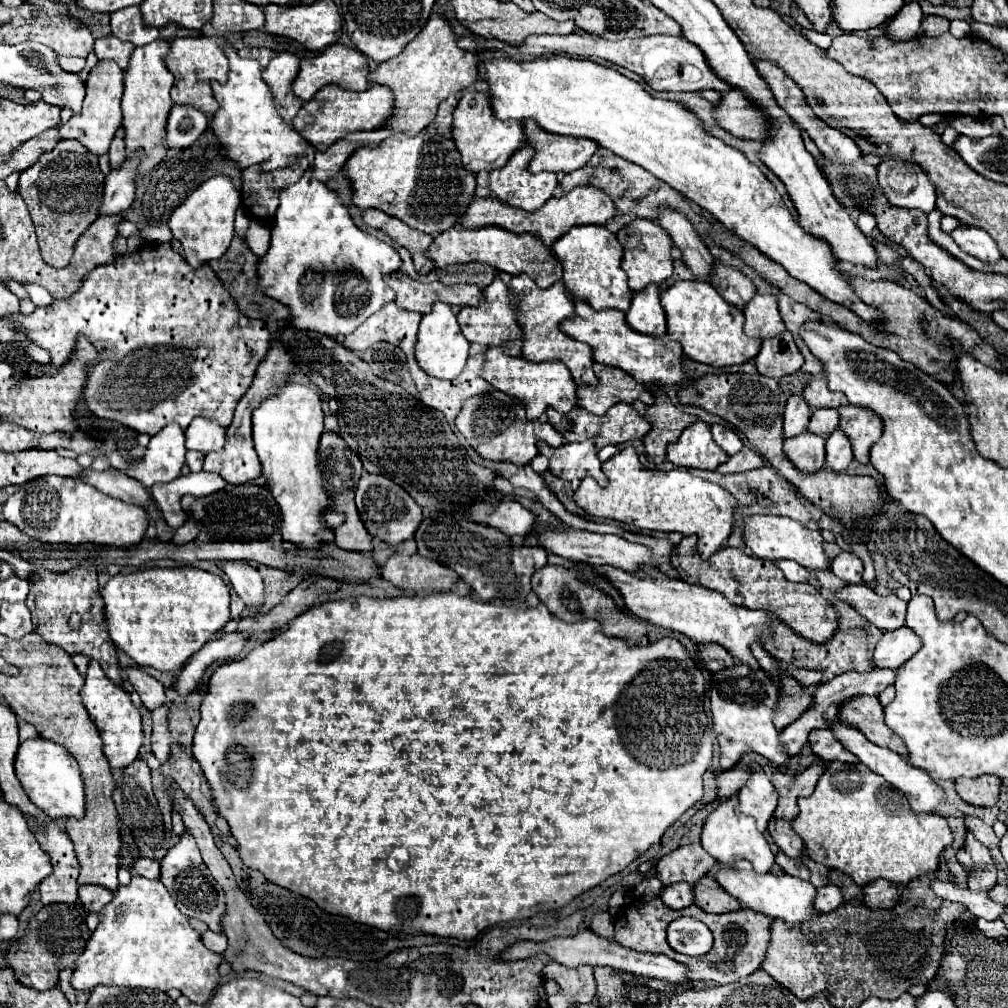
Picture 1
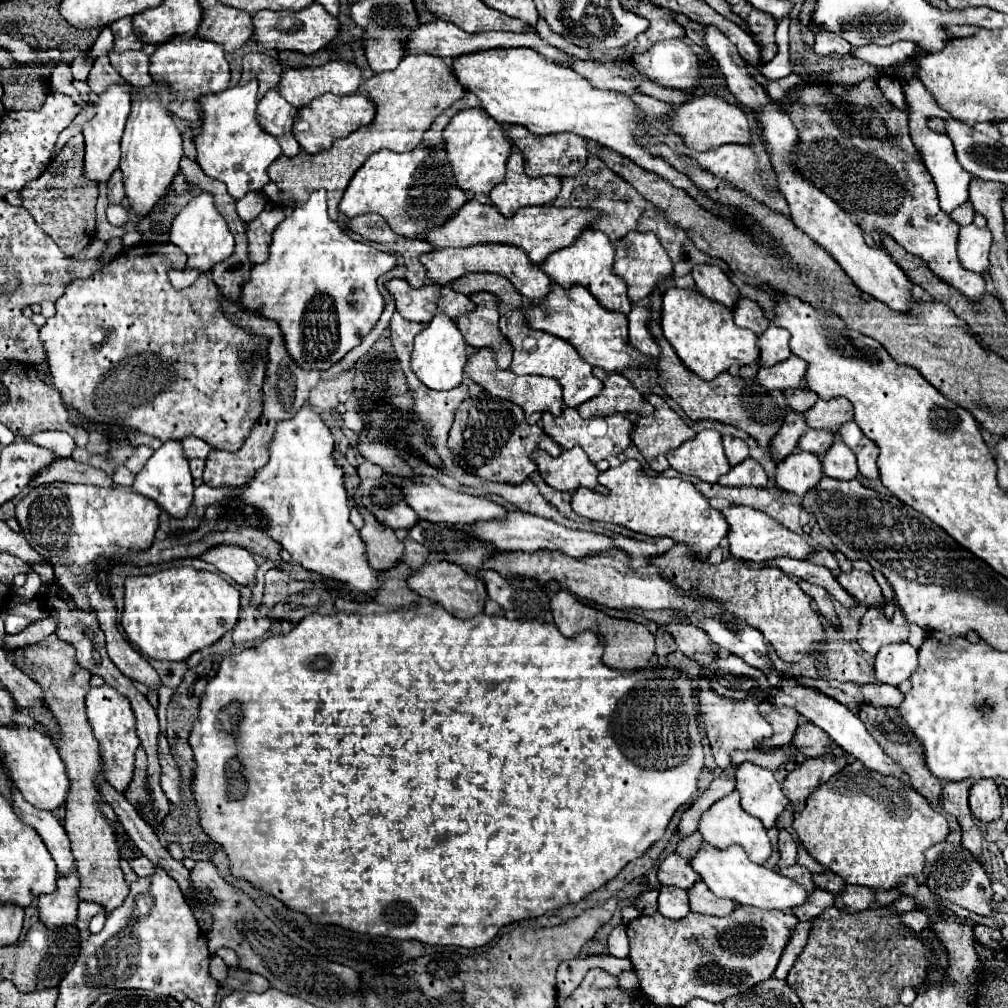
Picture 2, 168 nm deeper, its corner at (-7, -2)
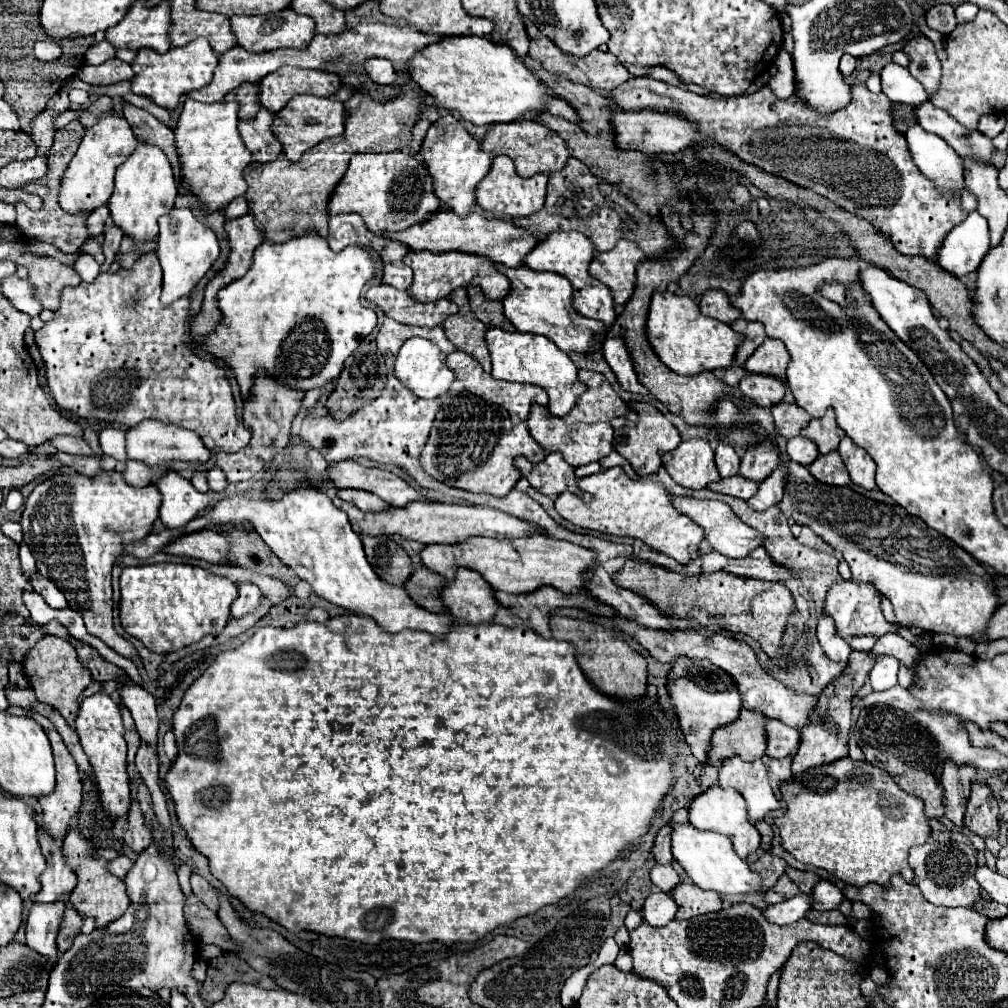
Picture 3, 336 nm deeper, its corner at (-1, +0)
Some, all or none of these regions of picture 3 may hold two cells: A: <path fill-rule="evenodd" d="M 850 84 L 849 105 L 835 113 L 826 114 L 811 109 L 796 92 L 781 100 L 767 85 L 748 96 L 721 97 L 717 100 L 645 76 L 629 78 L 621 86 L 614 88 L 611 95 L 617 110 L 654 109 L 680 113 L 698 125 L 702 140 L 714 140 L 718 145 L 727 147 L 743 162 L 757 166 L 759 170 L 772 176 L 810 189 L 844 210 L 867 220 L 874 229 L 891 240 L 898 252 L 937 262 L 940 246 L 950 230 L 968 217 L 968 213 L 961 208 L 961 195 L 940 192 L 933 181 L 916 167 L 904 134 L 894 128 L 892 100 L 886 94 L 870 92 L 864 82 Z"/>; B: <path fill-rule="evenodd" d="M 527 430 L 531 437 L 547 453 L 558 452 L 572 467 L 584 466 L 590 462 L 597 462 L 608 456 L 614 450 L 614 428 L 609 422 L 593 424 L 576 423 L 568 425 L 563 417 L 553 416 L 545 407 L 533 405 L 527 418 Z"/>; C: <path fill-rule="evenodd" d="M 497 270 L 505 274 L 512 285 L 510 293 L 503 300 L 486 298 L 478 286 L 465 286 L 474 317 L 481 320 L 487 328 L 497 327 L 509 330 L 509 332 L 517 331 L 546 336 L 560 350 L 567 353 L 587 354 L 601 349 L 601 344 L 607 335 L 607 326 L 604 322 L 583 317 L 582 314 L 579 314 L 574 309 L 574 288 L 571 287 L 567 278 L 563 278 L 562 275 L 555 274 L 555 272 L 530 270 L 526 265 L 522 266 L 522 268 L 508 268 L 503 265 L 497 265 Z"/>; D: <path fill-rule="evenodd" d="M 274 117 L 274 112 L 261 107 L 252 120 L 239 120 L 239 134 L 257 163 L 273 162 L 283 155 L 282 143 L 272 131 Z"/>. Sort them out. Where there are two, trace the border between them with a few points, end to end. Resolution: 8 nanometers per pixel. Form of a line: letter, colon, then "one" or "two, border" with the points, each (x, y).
A: one
B: one
C: two, border (503, 300), (504, 316), (515, 330)
D: one

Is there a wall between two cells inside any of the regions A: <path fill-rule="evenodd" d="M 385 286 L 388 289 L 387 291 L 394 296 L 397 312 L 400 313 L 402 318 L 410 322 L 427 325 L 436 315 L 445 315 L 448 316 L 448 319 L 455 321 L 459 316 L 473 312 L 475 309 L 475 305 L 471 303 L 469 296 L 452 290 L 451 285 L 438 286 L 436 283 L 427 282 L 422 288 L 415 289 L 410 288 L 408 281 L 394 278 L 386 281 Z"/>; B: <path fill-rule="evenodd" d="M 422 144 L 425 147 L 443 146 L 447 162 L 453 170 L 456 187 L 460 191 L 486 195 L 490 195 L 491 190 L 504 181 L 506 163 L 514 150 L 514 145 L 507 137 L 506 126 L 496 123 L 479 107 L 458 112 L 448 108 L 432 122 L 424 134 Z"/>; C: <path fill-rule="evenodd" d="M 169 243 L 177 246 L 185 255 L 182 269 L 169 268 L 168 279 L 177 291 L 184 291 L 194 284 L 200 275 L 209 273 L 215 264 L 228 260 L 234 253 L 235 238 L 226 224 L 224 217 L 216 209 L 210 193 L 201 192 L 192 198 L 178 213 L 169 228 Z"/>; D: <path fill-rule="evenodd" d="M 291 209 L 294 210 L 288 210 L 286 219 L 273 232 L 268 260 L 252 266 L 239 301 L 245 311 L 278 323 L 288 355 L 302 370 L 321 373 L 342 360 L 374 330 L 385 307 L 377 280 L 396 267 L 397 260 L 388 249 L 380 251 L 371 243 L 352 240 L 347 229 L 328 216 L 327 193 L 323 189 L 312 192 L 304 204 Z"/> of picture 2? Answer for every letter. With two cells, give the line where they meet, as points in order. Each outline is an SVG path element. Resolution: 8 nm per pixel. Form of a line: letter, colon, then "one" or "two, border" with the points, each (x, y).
A: one
B: two, border (456, 112), (441, 132), (442, 145)
C: one
D: one

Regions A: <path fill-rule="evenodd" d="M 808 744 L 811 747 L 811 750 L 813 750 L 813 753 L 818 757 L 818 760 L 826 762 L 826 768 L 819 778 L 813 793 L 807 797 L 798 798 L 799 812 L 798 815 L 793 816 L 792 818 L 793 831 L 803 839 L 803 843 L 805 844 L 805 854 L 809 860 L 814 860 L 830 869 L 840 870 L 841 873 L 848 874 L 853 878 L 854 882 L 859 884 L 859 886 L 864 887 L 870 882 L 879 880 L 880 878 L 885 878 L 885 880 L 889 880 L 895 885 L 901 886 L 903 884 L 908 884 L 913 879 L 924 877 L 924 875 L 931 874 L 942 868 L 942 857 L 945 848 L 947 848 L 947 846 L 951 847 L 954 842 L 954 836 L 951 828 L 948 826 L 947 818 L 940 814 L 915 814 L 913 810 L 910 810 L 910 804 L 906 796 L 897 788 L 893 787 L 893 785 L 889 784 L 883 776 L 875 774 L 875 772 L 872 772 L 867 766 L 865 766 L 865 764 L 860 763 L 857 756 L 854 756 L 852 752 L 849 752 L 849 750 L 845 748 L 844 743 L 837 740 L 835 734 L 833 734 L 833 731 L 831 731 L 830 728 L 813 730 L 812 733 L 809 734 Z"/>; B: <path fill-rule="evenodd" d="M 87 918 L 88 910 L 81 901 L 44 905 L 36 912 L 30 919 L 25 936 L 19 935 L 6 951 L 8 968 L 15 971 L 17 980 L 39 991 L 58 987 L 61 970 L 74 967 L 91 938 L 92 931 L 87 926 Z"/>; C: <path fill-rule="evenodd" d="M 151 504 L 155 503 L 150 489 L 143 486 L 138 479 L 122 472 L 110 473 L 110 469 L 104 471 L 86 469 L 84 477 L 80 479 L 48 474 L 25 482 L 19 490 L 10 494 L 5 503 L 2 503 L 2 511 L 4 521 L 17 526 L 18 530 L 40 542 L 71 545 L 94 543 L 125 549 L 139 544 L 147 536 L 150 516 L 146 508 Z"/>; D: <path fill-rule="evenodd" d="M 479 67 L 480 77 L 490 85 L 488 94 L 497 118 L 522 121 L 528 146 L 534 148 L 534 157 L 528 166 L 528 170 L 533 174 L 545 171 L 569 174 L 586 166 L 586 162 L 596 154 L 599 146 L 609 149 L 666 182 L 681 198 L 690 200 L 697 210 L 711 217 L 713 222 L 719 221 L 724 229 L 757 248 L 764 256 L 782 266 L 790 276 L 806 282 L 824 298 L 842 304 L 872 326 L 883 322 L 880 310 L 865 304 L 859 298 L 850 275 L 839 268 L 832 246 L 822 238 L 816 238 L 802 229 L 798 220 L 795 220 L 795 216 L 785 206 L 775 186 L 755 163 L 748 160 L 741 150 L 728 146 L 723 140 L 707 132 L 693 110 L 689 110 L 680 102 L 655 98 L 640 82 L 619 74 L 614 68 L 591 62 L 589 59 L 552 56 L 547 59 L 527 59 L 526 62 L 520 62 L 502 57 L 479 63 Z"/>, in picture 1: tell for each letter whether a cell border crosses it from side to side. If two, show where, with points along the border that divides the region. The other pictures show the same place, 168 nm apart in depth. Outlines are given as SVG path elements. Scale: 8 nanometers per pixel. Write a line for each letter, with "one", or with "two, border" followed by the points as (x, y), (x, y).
A: two, border (826, 763), (835, 759), (849, 763), (859, 763)
B: one
C: two, border (79, 479), (86, 481), (112, 497), (121, 499), (126, 503), (141, 505), (145, 509)
D: two, border (522, 121), (526, 118), (533, 118), (547, 131), (563, 135), (588, 137), (599, 145)

